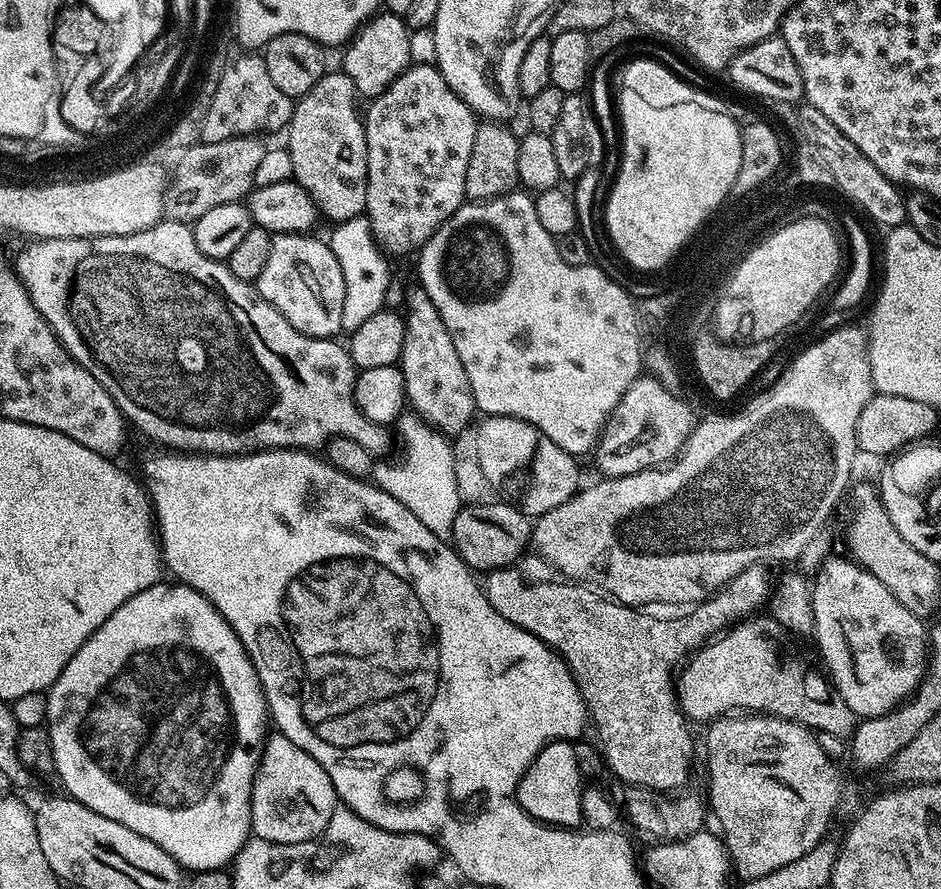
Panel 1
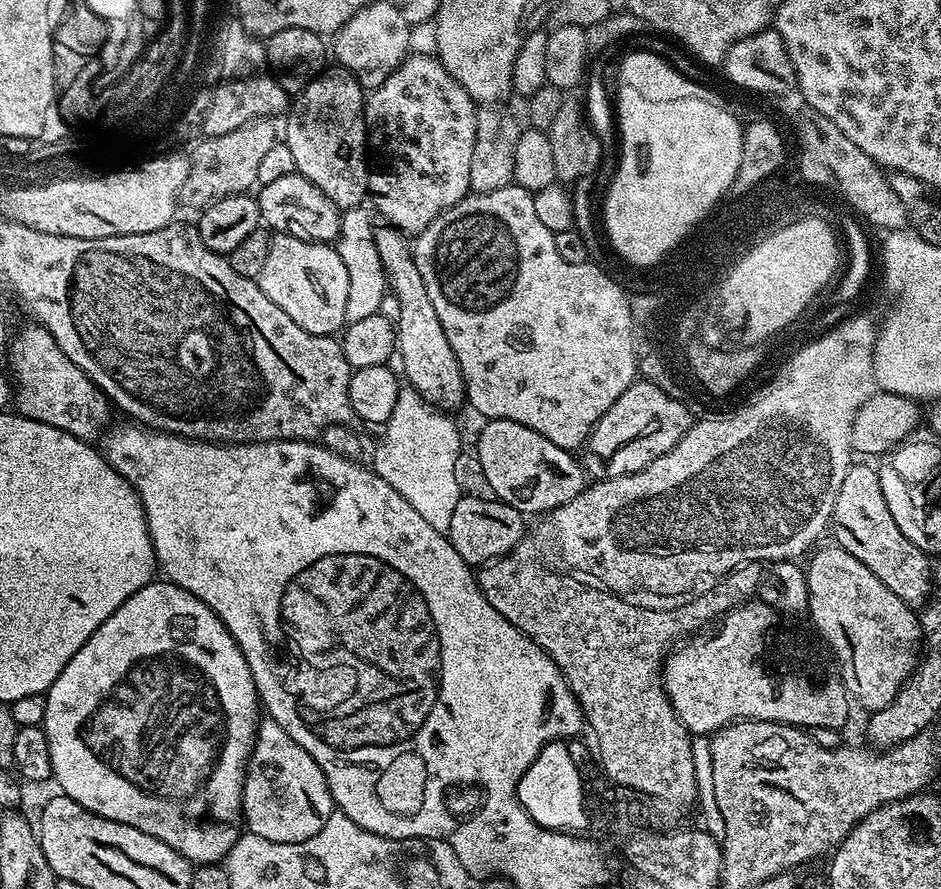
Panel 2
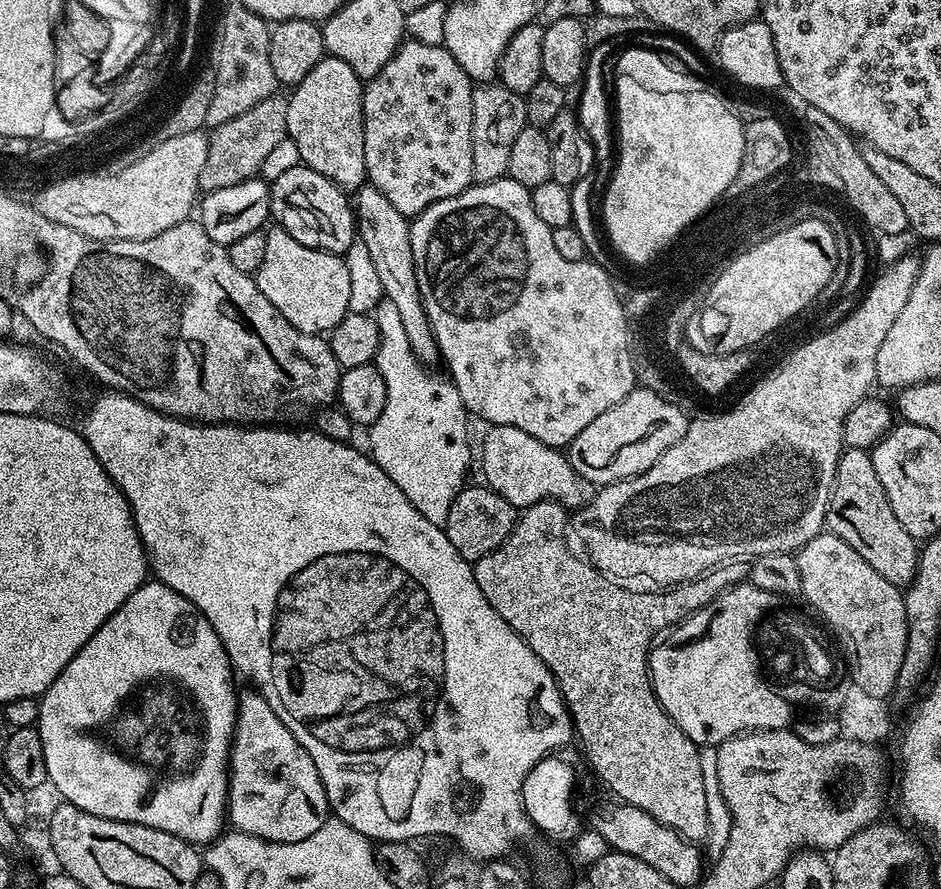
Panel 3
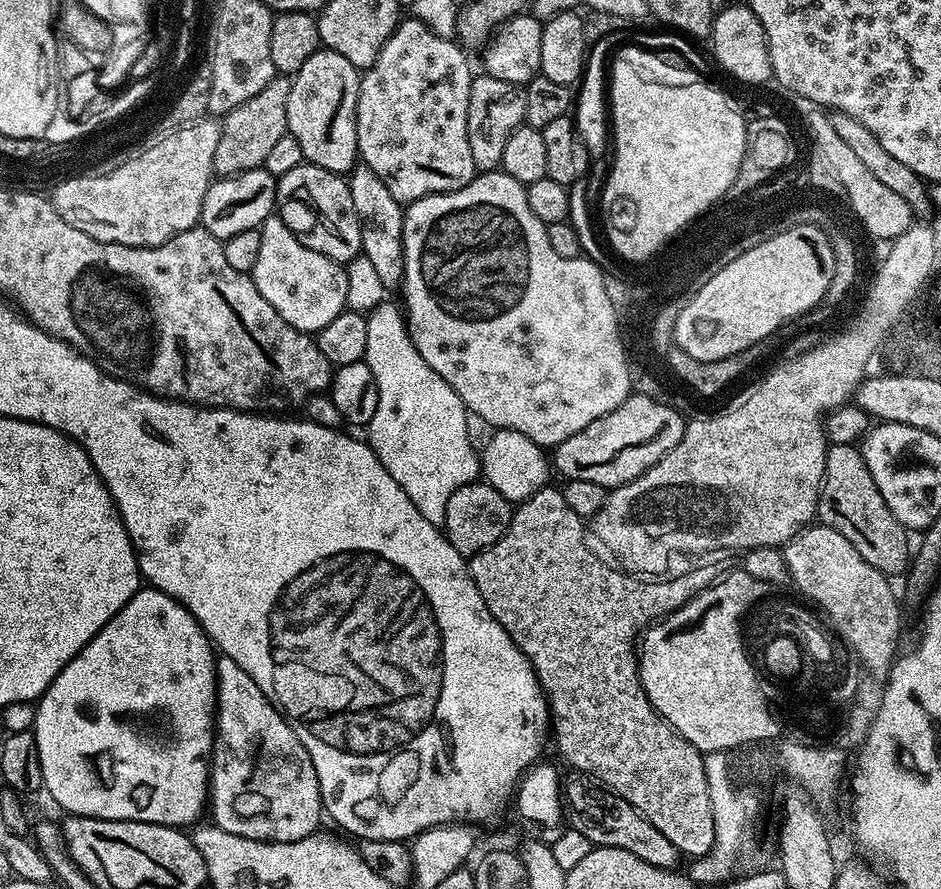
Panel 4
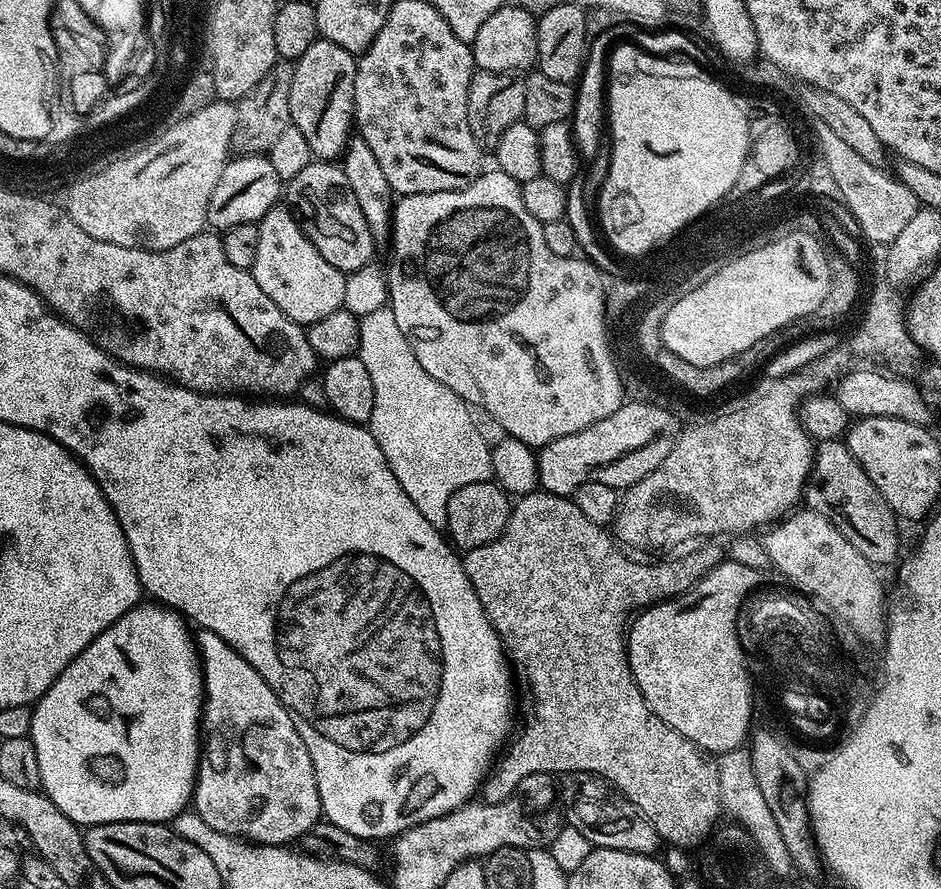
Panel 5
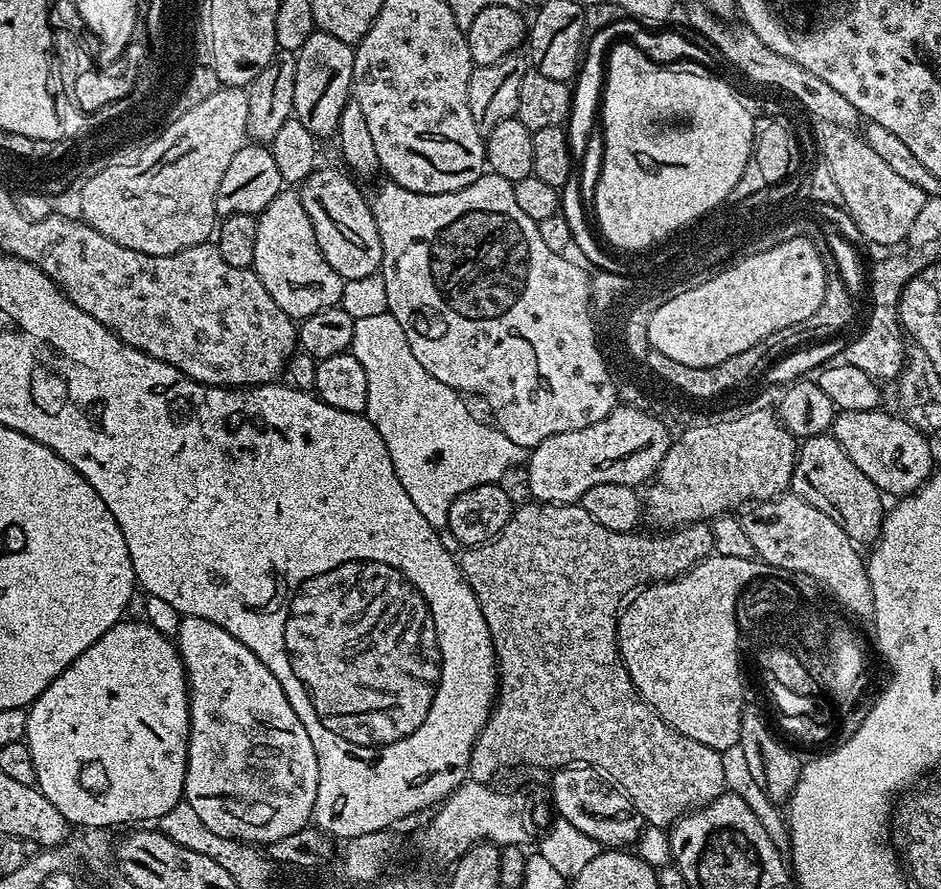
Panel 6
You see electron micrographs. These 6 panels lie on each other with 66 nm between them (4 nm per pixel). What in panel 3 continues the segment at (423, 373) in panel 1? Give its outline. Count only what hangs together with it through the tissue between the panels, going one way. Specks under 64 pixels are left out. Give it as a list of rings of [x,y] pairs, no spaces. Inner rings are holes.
[[[365,183],[364,187],[355,193],[354,211],[358,221],[358,240],[366,244],[370,259],[374,262],[375,272],[381,282],[383,299],[394,302],[396,318],[402,322],[402,326],[406,326],[406,338],[410,340],[410,346],[414,350],[416,357],[419,358],[420,363],[425,366],[432,366],[432,363],[437,363],[440,360],[440,352],[436,349],[434,334],[430,330],[430,322],[426,318],[424,300],[420,297],[420,291],[418,290],[418,276],[414,266],[414,250],[410,242],[412,230],[409,217],[398,214],[398,210],[394,210],[394,206],[387,201],[386,194],[382,194],[382,190],[378,190],[373,184],[369,183]]]

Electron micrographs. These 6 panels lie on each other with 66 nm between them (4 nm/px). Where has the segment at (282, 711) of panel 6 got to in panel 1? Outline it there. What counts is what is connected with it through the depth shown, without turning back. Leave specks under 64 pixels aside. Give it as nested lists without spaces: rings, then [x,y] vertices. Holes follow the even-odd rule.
[[[279,734],[269,735],[264,748],[264,757],[260,769],[256,772],[256,781],[252,784],[252,831],[251,835],[258,840],[275,844],[301,844],[314,840],[326,830],[334,810],[338,807],[338,797],[330,782],[330,774],[322,770],[302,746],[294,746],[290,738]]]

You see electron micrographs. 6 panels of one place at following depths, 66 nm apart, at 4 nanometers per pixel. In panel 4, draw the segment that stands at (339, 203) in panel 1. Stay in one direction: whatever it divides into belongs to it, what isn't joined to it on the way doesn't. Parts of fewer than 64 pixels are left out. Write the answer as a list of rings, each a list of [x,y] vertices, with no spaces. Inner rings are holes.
[[[323,46],[306,58],[302,70],[291,77],[290,98],[286,105],[287,135],[298,138],[307,163],[330,172],[351,173],[358,163],[356,103],[361,73],[342,54]]]

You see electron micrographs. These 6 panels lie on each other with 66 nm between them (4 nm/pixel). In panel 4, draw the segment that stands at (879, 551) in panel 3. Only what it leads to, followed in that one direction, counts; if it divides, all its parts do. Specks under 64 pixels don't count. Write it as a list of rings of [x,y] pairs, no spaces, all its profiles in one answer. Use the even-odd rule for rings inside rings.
[[[832,444],[829,447],[826,454],[824,485],[820,488],[818,520],[826,527],[841,532],[846,542],[850,542],[850,546],[854,546],[854,550],[858,550],[858,554],[862,554],[862,558],[866,558],[866,562],[870,562],[870,566],[874,566],[879,572],[893,574],[892,572],[901,571],[900,573],[903,573],[909,567],[909,533],[904,525],[898,522],[898,518],[894,518],[890,506],[886,506],[886,498],[882,498],[878,486],[874,486],[874,478],[870,478],[870,470],[864,461],[863,451],[856,444]]]

